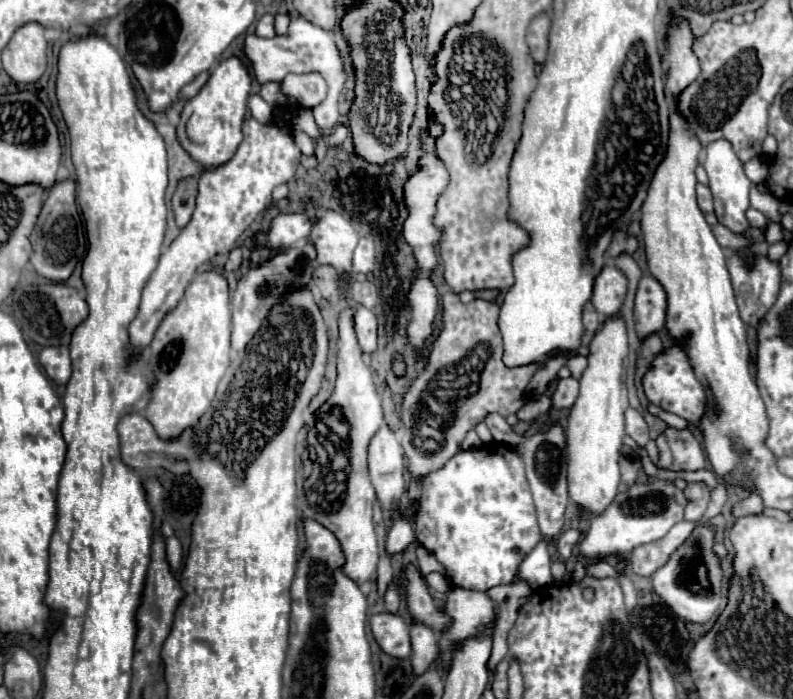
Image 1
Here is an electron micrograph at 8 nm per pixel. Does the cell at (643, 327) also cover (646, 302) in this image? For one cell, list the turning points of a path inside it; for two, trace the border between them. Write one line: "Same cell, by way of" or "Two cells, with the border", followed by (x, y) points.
Same cell, by way of (641, 315)

